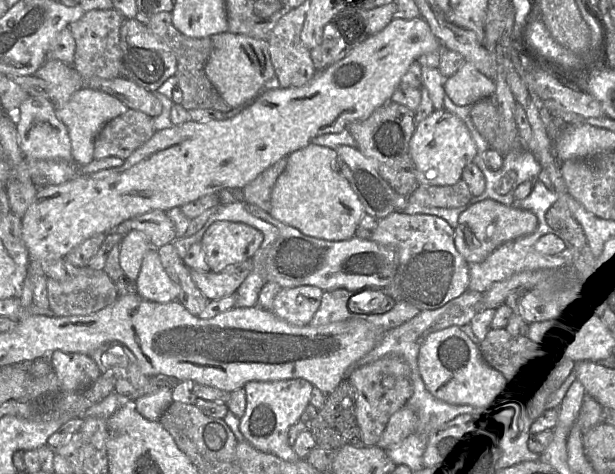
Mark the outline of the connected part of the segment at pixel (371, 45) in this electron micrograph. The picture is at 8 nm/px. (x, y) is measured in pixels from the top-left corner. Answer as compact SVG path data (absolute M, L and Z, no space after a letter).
M421 16L413 19L394 17L381 31L368 36L364 41L354 46L344 58L328 66L324 70L318 70L314 77L303 86L268 89L261 93L240 113L232 118L205 122L188 121L180 125L173 125L171 128L156 131L155 134L145 144L136 149L127 159L125 159L124 163L120 167L102 170L90 175L77 175L75 178L60 185L48 185L40 187L34 201L29 206L25 215L21 218L22 236L29 253L28 276L30 277L33 284L33 305L43 309L50 308L47 292L48 277L43 269L42 262L65 258L73 248L82 244L84 241L93 237L94 235L108 234L110 231L114 231L122 222L138 215L145 214L149 211L162 210L166 212L171 208L181 207L205 195L218 194L223 189L242 190L245 185L254 180L266 168L274 164L279 159L287 157L291 153L304 148L309 143L311 143L313 138L324 134L339 133L346 129L349 124L368 118L378 107L382 106L388 101L391 101L392 94L394 93L397 86L401 83L402 77L414 61L418 61L419 58L425 54L441 51L442 48L442 43L432 33L428 23Z

